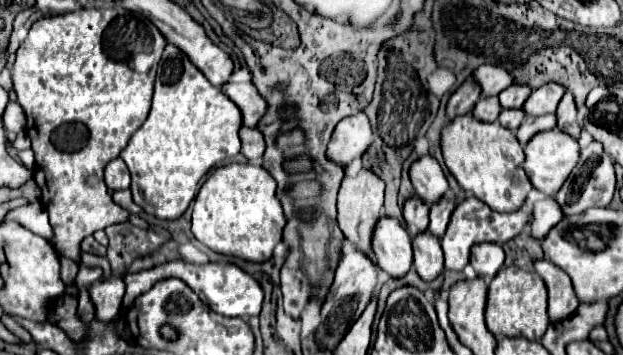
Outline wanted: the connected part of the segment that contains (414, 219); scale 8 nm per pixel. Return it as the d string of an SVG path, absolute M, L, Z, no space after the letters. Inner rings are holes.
M416 194L410 196L404 206L402 206L402 214L408 226L414 226L416 230L428 230L428 204L424 200L420 200Z

